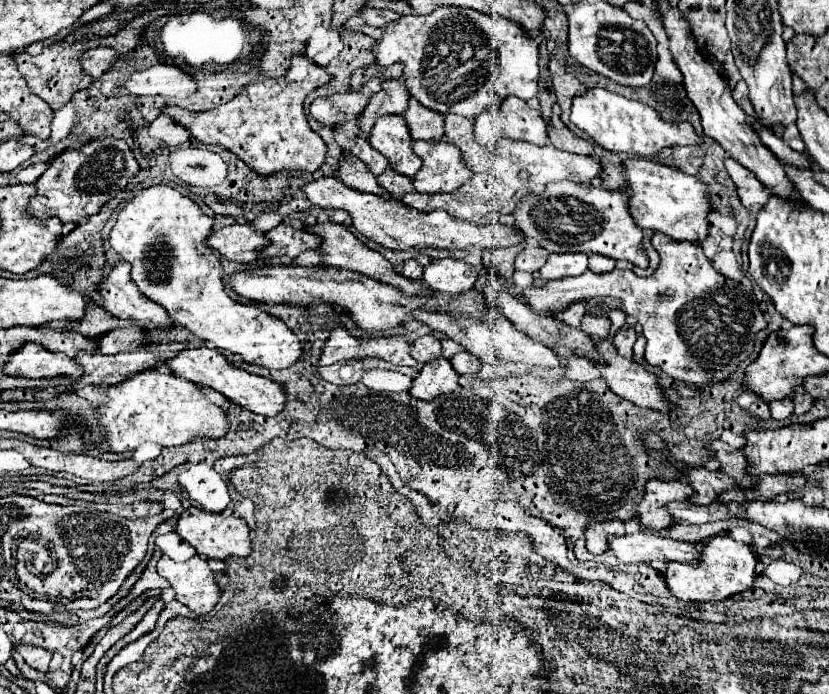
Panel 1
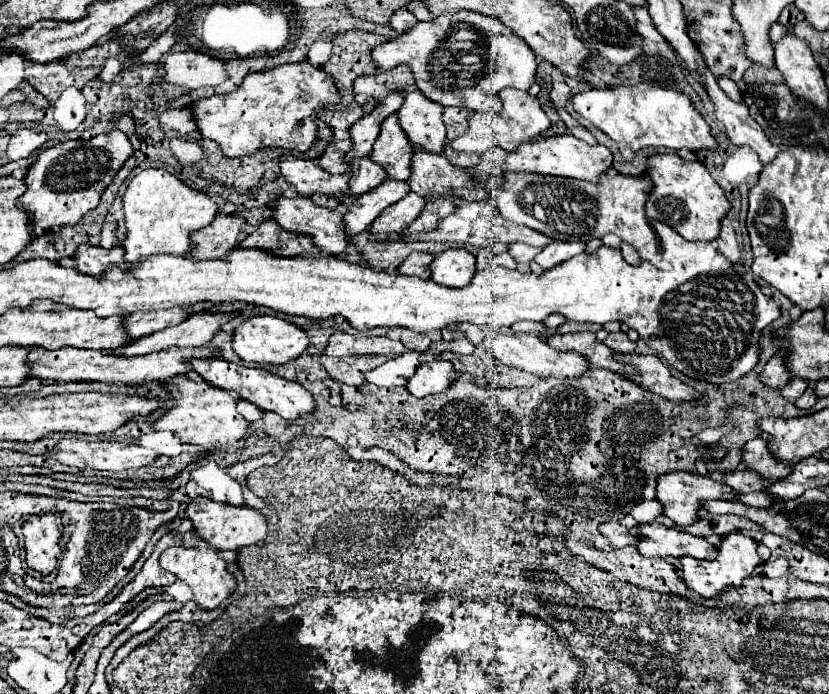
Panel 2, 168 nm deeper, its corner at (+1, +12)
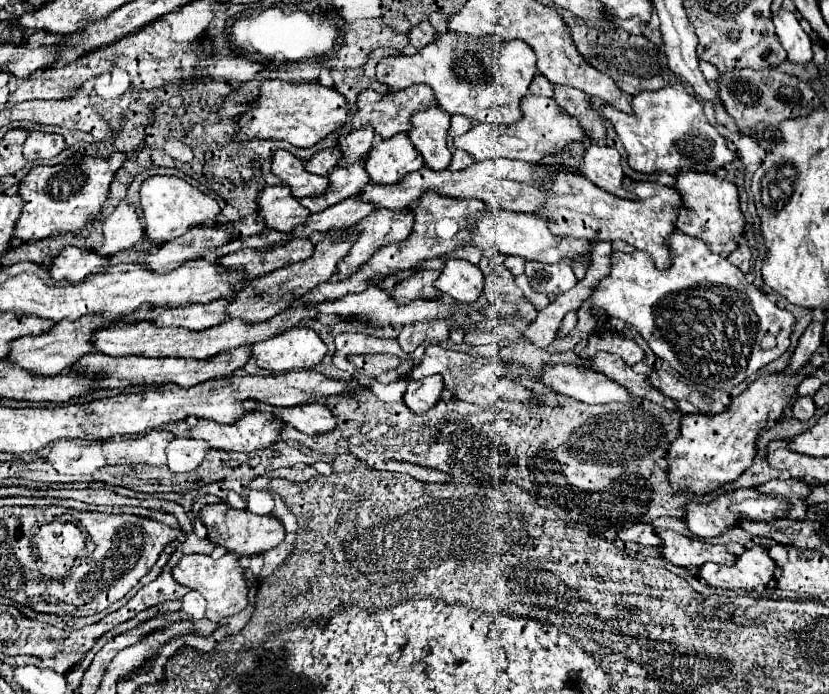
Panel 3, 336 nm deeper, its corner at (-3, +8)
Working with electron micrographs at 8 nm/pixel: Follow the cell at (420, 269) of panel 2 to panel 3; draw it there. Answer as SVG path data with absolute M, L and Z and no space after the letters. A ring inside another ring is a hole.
M417 270L403 282L397 282L393 288L393 298L397 302L413 302L417 298L441 298L441 292L433 286L437 280L437 270Z

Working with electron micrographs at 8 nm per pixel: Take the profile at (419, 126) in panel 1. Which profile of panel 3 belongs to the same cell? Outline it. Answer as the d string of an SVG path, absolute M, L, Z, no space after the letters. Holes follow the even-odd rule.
M437 106L413 114L413 130L409 140L419 150L425 166L431 170L445 170L451 162L451 152L447 148L449 114Z

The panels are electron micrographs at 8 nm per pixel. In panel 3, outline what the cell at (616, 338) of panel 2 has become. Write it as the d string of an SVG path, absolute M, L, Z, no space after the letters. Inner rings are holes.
M598 330L587 336L587 346L579 352L579 358L581 360L591 360L597 352L617 354L629 366L641 362L643 356L645 356L645 352L635 344L635 340L629 340L629 338L624 338L620 334L609 331L601 333Z

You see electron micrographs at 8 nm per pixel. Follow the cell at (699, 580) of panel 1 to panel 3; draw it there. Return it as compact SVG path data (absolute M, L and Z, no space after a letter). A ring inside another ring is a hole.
M755 546L745 550L733 566L719 564L703 564L701 580L713 588L729 588L729 590L765 590L767 582L773 578L777 570L775 560L767 554L765 548Z

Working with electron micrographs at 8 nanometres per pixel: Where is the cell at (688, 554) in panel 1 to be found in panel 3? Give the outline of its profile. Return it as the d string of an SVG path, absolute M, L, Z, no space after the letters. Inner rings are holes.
M673 530L661 532L659 538L663 540L661 552L665 560L677 566L703 566L705 562L733 566L733 560L737 560L737 556L727 552L725 546L713 546L709 542L687 538Z

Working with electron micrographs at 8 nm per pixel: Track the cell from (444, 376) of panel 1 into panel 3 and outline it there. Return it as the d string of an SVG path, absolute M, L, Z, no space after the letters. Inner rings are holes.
M427 376L423 380L409 382L407 392L403 394L403 402L405 402L405 406L409 406L411 412L423 414L437 404L441 390L443 390L443 378Z

